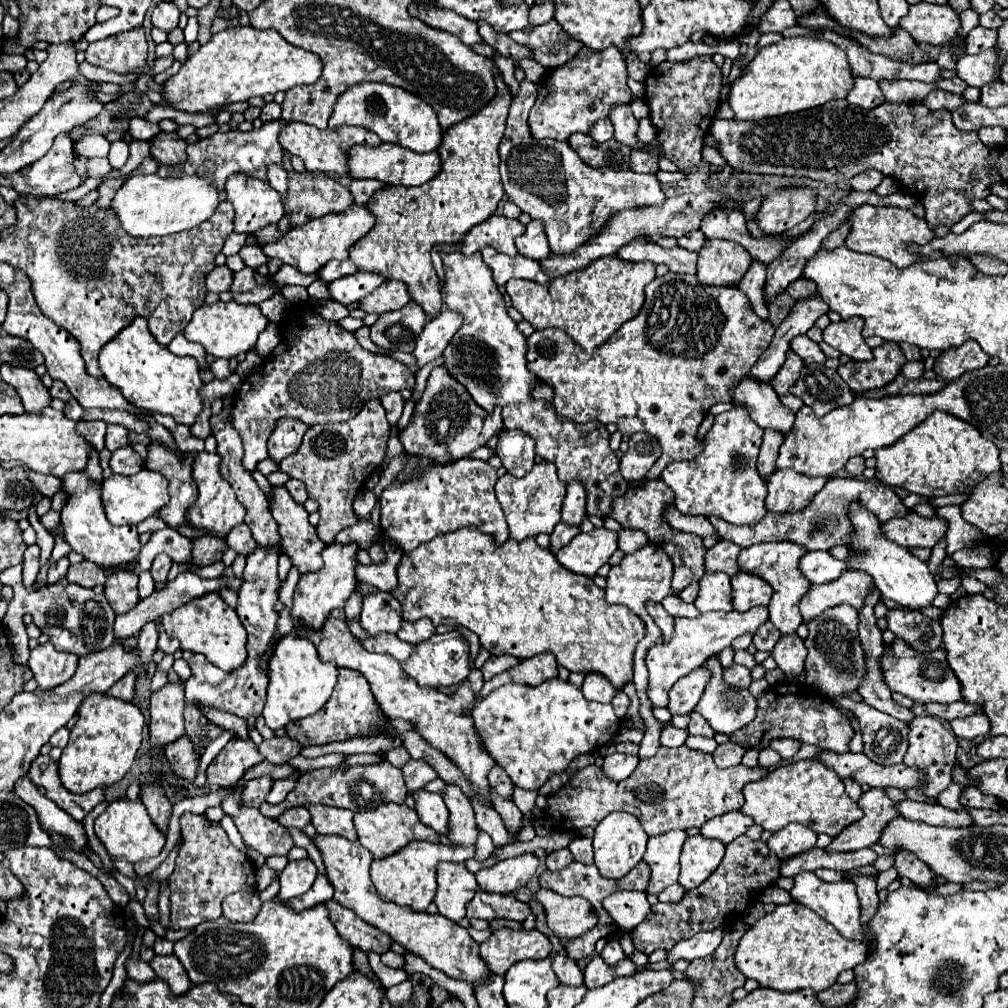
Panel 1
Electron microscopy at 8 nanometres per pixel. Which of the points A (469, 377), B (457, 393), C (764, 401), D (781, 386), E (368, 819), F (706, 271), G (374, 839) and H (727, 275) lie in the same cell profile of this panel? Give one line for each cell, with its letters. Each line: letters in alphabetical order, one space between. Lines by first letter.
A
B
C
D
E G
F H

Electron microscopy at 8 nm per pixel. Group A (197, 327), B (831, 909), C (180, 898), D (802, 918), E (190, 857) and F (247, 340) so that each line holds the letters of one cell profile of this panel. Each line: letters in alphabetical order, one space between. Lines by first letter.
A F
B
C E
D

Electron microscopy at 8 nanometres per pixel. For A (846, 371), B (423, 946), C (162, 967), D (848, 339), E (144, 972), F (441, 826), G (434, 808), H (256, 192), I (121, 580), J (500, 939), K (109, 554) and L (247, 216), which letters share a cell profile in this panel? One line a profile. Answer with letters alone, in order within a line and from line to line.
A
B
C
D
E
F G
H L
I
J
K

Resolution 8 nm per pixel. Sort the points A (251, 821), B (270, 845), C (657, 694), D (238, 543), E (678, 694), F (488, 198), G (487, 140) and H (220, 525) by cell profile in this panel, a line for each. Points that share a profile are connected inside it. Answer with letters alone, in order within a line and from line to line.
A B
C
D
E
F G
H

